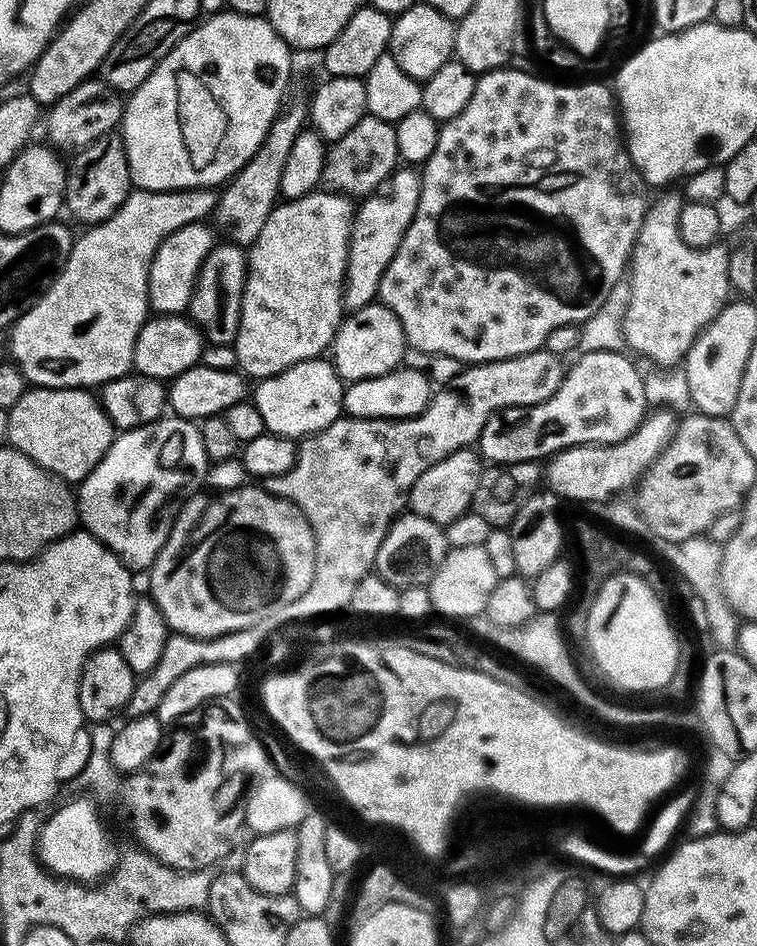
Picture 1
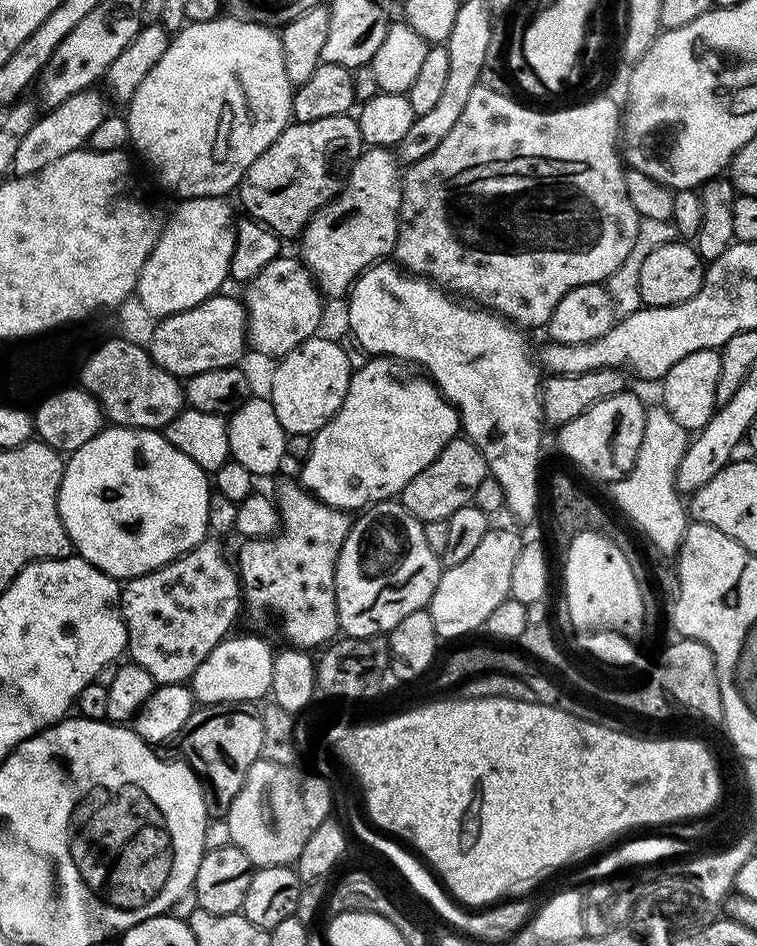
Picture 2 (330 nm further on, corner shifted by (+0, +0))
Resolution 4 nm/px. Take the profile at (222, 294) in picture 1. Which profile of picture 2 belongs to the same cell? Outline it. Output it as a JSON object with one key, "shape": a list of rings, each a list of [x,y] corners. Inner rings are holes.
{"shape":[[[287,254],[276,256],[274,262],[266,262],[256,277],[247,281],[245,288],[248,289],[242,295],[242,303],[248,312],[251,351],[253,348],[264,356],[279,358],[321,331],[320,319],[324,316],[326,300],[302,259]]]}

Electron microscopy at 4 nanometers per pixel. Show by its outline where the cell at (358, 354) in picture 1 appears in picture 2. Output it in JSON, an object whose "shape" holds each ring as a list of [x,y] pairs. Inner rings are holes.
{"shape":[[[324,334],[311,336],[300,347],[279,357],[275,364],[270,393],[274,414],[278,414],[278,422],[282,422],[289,437],[311,437],[322,426],[326,426],[326,422],[342,406],[352,381],[354,364],[348,361],[343,346],[327,340]]]}

